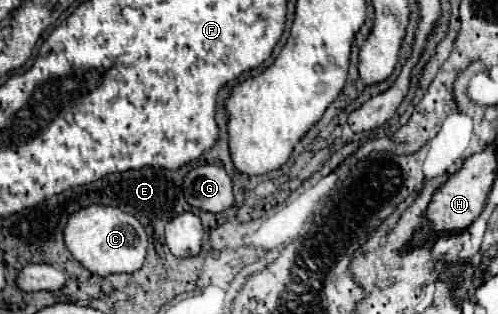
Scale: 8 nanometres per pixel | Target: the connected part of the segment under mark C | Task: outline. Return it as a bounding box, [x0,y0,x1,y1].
[64,204,148,276]

